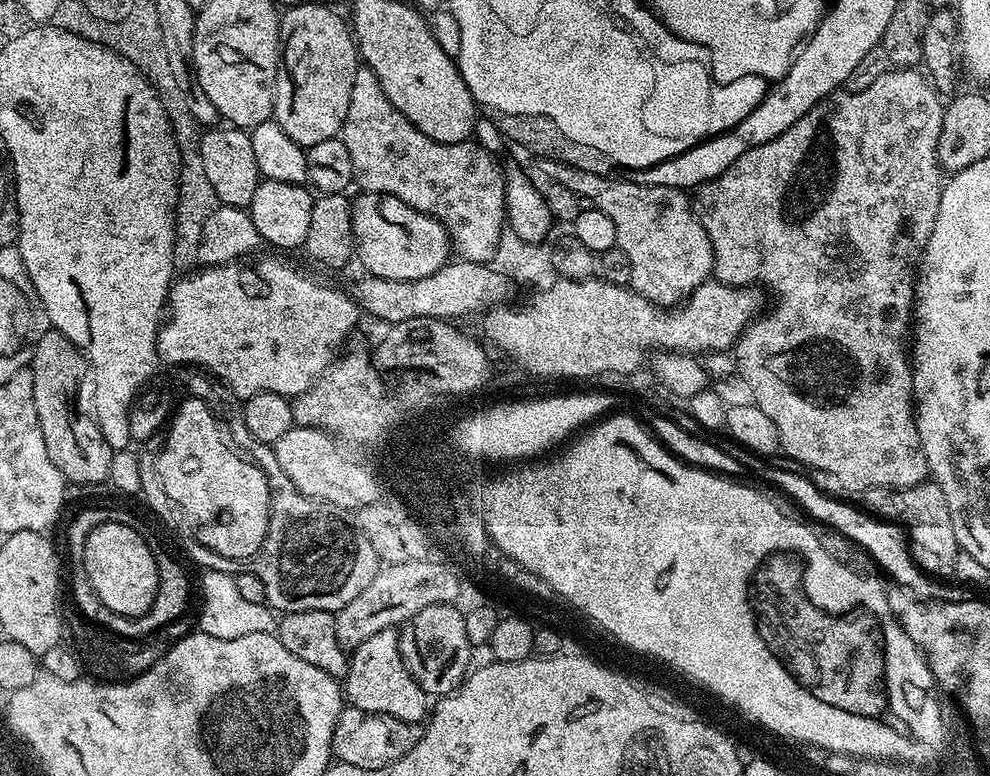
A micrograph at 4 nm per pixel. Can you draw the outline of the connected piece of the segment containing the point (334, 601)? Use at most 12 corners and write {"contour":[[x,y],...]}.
{"contour":[[271,444],[251,571],[277,613],[335,614],[378,571],[345,513],[302,494]]}

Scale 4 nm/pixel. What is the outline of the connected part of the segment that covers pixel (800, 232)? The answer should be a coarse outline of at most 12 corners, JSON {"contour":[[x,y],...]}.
{"contour":[[893,67],[694,192],[783,455],[930,473],[910,321],[945,105]]}

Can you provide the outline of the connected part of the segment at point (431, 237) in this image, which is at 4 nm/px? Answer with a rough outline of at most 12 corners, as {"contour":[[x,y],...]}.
{"contour":[[381,192],[352,200],[355,259],[413,280],[450,260],[433,216]]}

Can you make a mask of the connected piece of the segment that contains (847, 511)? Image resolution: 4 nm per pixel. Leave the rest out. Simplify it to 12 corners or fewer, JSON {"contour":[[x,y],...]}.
{"contour":[[769,467],[767,483],[810,520],[868,552],[920,600],[970,592],[912,560],[899,524],[827,496],[803,471]]}

